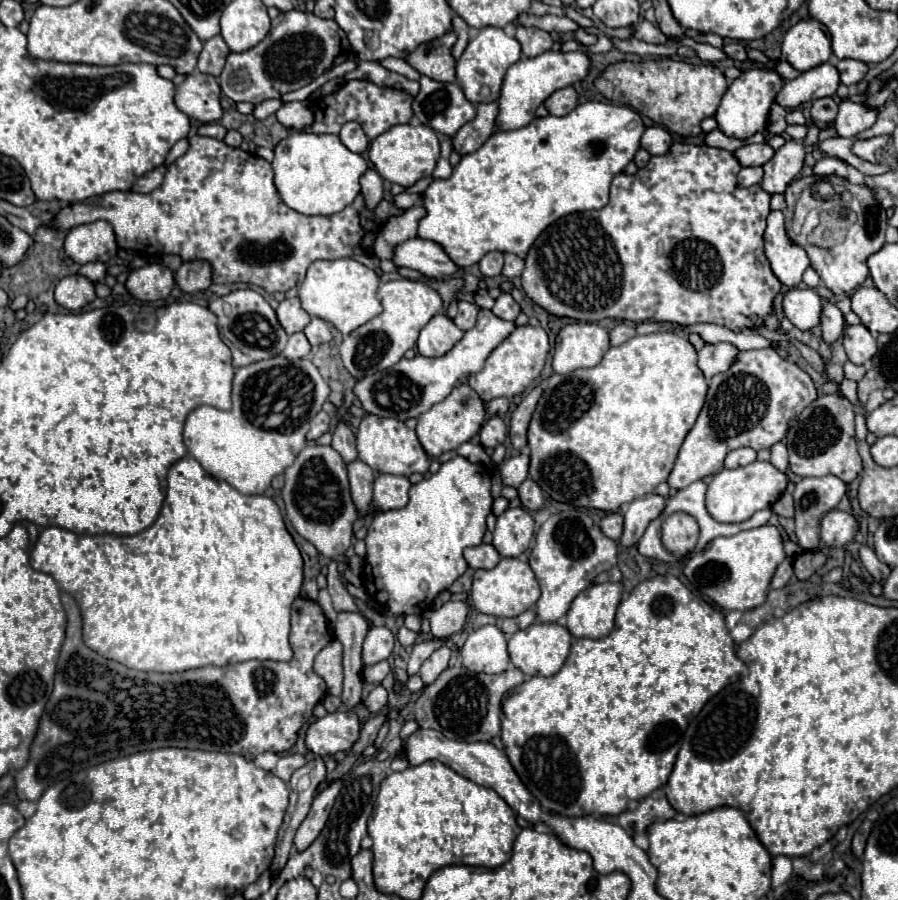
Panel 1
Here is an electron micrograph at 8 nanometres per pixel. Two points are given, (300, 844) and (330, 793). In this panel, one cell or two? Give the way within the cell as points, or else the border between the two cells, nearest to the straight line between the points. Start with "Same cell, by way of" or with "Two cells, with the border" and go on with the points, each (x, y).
Same cell, by way of (304, 831)

